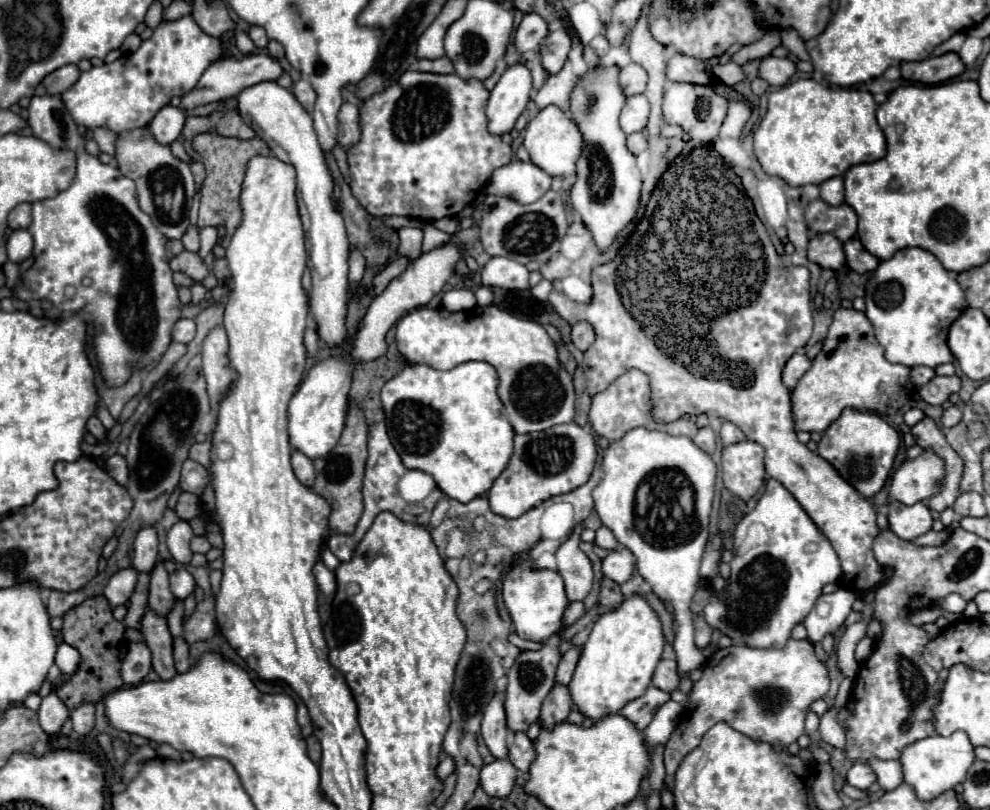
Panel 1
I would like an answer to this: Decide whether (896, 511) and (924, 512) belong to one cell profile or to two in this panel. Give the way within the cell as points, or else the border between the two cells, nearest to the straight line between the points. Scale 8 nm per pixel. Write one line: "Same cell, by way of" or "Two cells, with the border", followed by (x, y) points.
Same cell, by way of (906, 517)

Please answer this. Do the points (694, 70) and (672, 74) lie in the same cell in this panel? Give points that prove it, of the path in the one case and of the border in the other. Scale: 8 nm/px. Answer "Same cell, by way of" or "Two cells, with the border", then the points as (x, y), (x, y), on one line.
Same cell, by way of (683, 76)

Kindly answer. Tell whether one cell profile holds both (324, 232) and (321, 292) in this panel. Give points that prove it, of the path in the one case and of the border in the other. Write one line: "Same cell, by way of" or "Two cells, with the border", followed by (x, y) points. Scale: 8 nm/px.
Same cell, by way of (335, 245), (335, 279)

